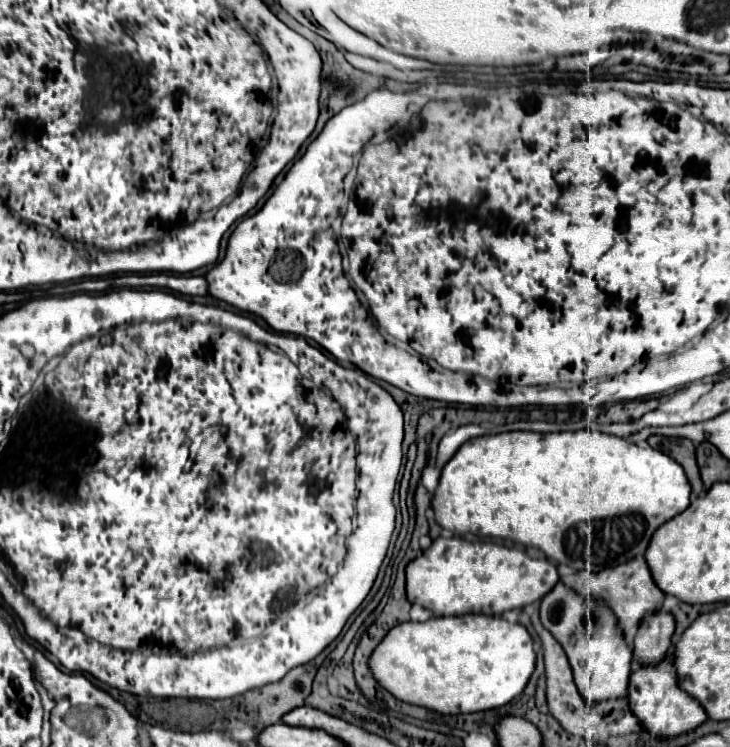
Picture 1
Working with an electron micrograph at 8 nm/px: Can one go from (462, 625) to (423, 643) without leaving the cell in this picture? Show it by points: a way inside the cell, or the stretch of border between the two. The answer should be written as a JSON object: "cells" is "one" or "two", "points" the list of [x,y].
{"cells":"one","points":[[440,639]]}

